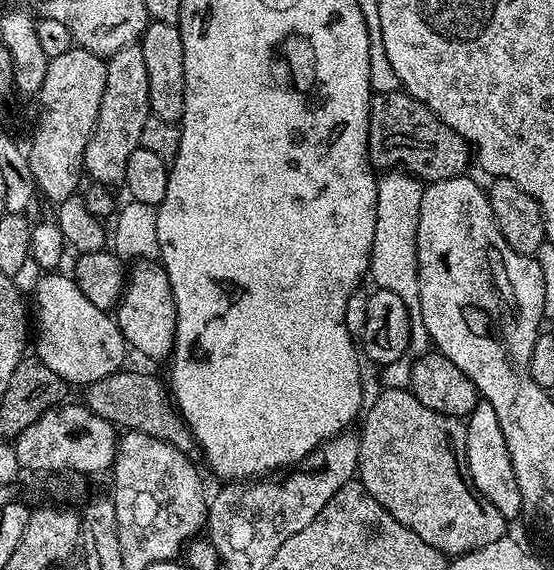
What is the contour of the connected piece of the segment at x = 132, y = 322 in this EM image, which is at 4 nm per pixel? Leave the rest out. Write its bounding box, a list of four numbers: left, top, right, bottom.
[114,259,176,360]

